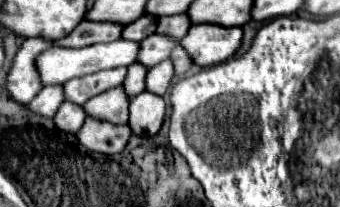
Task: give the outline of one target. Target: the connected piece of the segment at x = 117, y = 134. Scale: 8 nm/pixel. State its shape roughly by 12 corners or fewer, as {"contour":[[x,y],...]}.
{"contour":[[88,117],[76,133],[84,147],[114,155],[128,145],[132,129]]}

